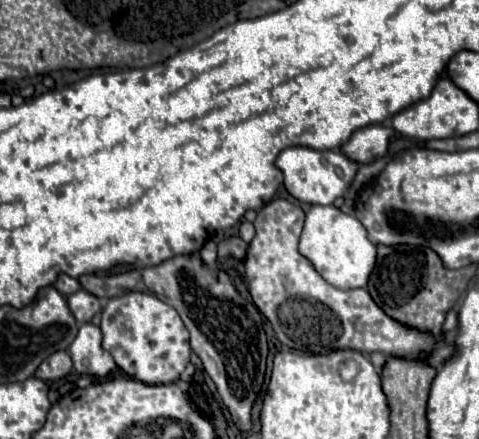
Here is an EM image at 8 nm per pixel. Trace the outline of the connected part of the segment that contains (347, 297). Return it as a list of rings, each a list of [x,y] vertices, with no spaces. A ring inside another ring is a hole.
[[[276,198],[258,212],[254,220],[256,236],[252,238],[246,254],[246,280],[250,296],[258,310],[270,320],[274,334],[282,344],[302,352],[308,350],[312,354],[322,354],[322,346],[328,350],[350,348],[362,354],[382,352],[384,356],[422,360],[432,368],[442,366],[456,354],[456,346],[446,340],[444,332],[436,338],[432,332],[420,332],[406,324],[398,324],[398,320],[386,316],[386,312],[374,304],[372,296],[364,288],[338,290],[330,286],[298,252],[302,226],[304,210],[288,200]],[[422,352],[426,358],[422,358]]]

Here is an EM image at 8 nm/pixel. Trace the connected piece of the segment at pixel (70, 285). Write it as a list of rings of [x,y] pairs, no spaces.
[[[62,274],[62,276],[58,276],[58,278],[56,278],[54,288],[56,288],[60,294],[70,296],[70,294],[74,294],[74,292],[78,292],[78,290],[80,290],[80,282],[78,282],[76,278],[72,278],[72,276]]]

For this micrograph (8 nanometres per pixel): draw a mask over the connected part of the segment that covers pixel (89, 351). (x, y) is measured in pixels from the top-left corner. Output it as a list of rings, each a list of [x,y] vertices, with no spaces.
[[[82,324],[78,336],[70,344],[70,356],[74,362],[74,370],[78,374],[90,374],[98,378],[106,378],[116,370],[116,362],[102,348],[102,332],[94,324]]]

